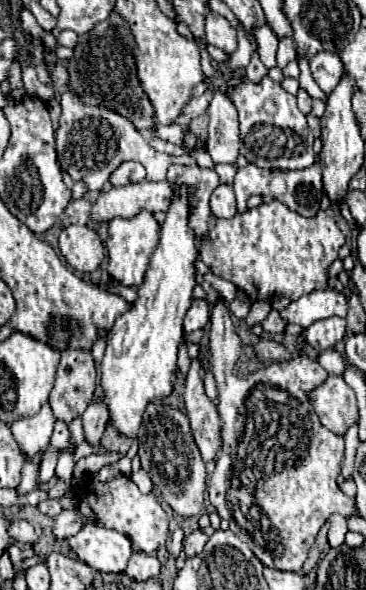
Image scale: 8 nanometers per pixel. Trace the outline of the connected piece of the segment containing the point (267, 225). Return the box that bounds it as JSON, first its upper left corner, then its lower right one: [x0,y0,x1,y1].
[198,200,344,300]

